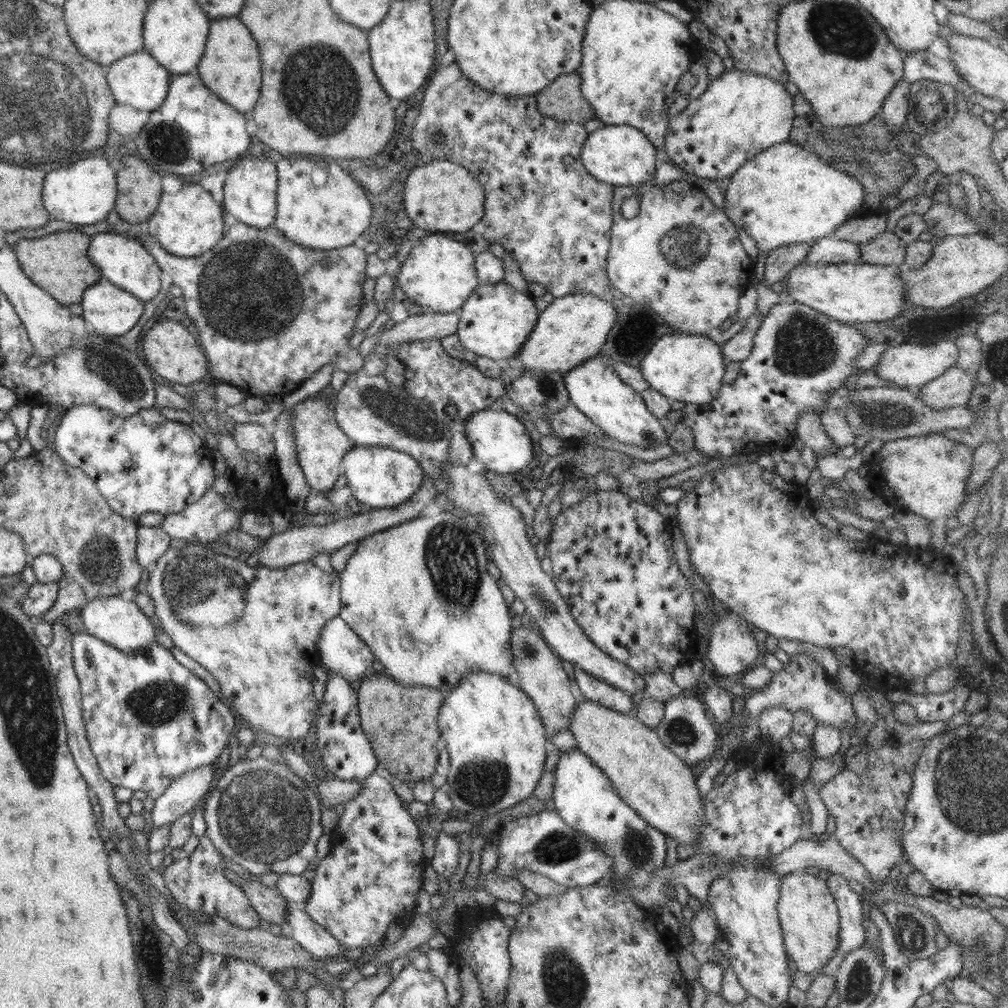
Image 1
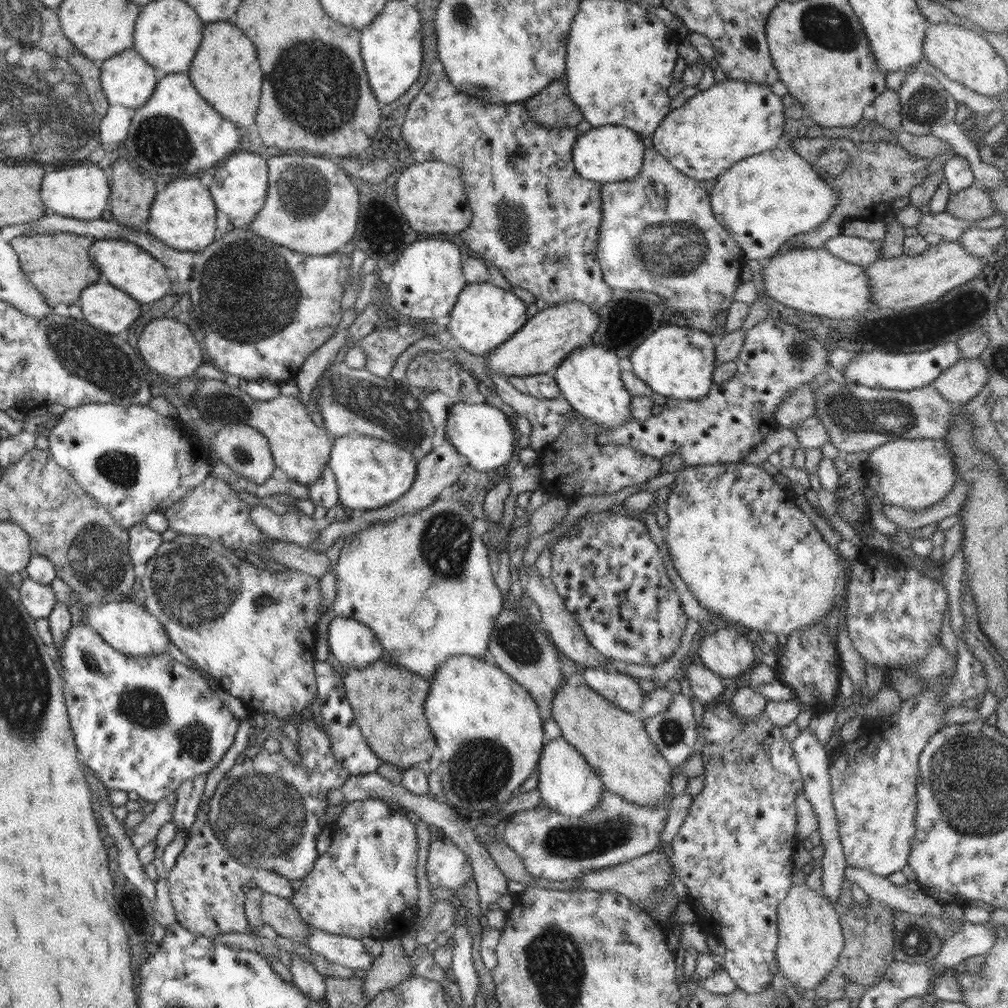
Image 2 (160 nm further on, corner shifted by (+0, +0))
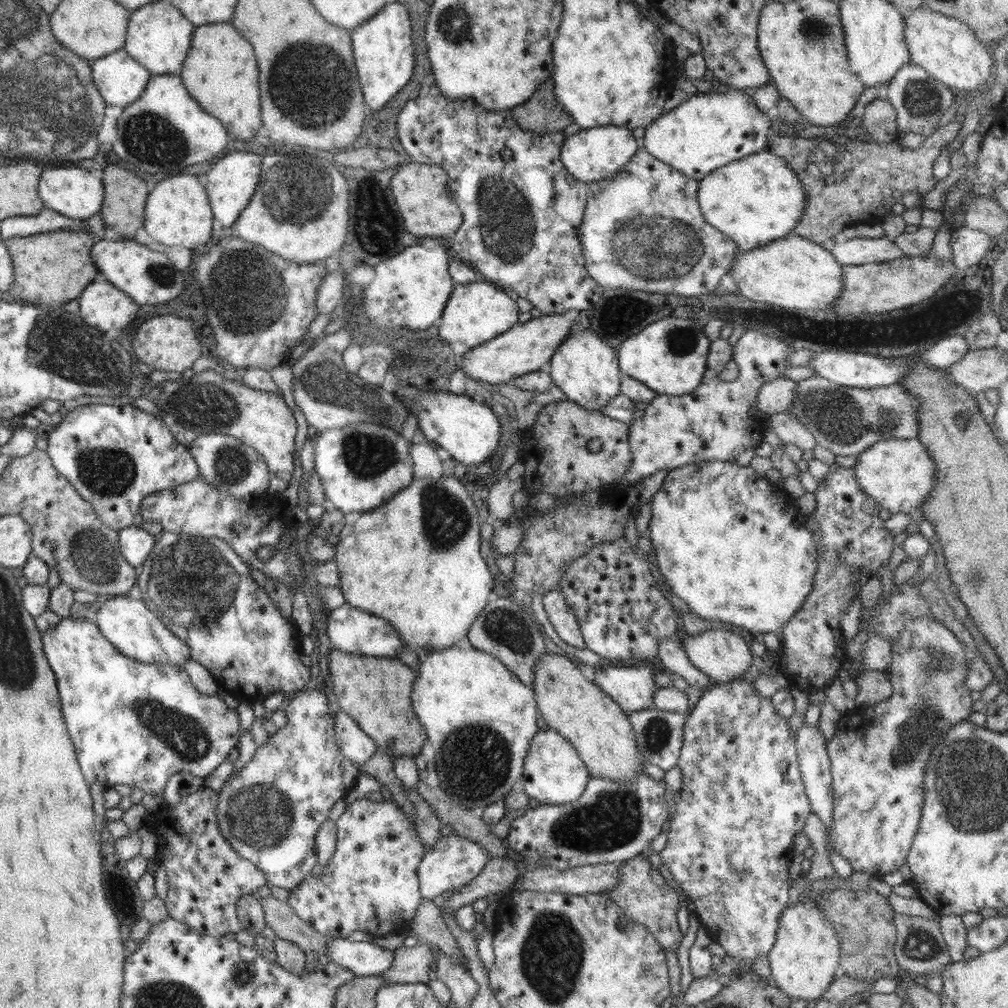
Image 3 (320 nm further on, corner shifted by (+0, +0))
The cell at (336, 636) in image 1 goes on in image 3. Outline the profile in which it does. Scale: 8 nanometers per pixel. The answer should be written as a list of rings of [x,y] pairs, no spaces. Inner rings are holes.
[[[346,603],[328,613],[328,637],[331,646],[354,656],[393,657],[404,648],[402,637],[386,620],[372,616]]]

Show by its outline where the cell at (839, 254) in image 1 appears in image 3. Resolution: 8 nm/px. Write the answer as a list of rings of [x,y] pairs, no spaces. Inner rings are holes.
[[[885,236],[882,238],[837,238],[828,247],[832,256],[842,265],[887,262],[902,258],[904,255]]]

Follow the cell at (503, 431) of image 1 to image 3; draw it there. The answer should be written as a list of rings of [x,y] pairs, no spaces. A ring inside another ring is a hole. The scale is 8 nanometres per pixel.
[[[414,391],[411,397],[404,400],[409,412],[418,421],[418,431],[425,440],[432,442],[436,447],[447,450],[453,459],[467,466],[476,466],[486,462],[492,452],[498,448],[500,440],[500,423],[494,411],[485,401],[471,398],[465,394],[442,393],[441,391]]]

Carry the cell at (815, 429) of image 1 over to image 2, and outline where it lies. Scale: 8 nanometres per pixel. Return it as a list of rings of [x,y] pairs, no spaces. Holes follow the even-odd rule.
[[[810,385],[796,387],[778,406],[774,413],[780,427],[794,430],[808,417],[814,417],[816,401]]]

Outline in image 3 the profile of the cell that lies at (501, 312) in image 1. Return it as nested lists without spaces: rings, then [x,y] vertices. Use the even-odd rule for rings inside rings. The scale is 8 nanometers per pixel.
[[[491,282],[454,283],[442,316],[438,321],[438,334],[445,342],[462,340],[474,348],[501,335],[517,323],[520,312],[516,301],[508,297],[502,288]]]

